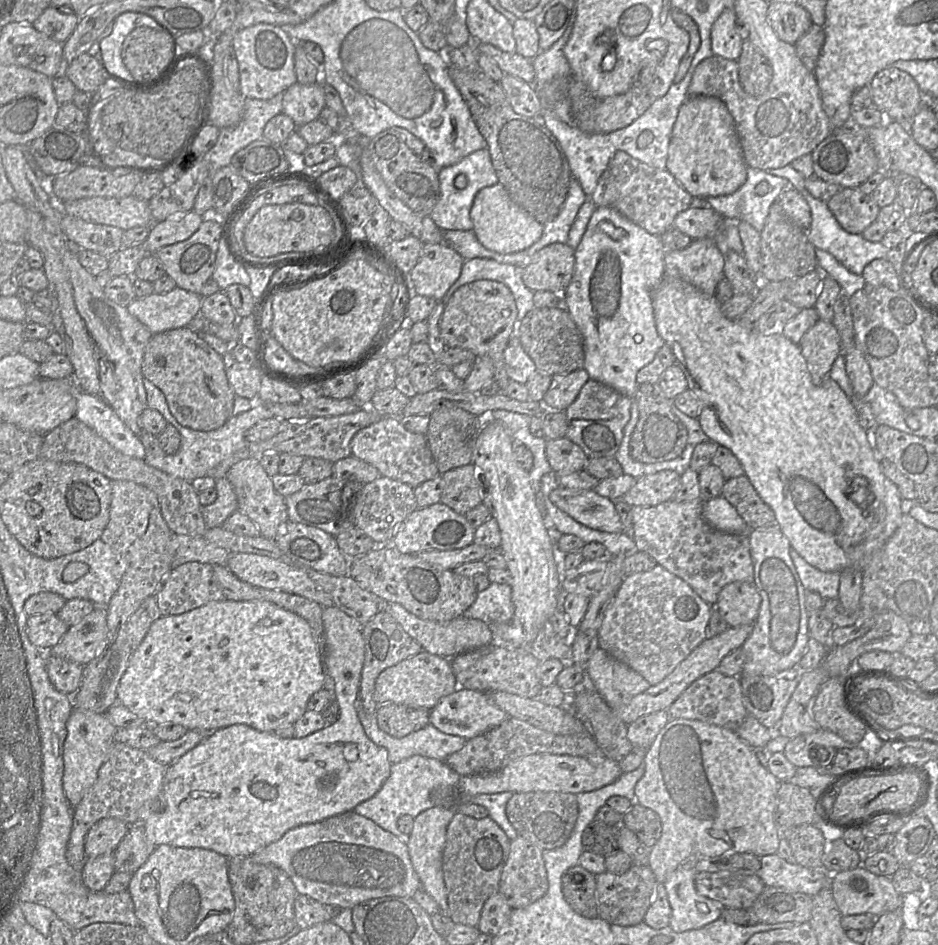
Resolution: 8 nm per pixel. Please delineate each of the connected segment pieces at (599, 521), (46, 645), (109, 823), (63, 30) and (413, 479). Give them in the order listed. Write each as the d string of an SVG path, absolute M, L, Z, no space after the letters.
M559 486L550 492L549 499L560 510L591 529L608 533L623 532L614 502L594 490Z
M55 613L30 615L27 619L27 635L39 650L48 651L64 636L68 625Z
M102 818L88 831L84 841L86 858L114 852L129 825L116 818Z
M48 6L32 23L33 27L50 38L64 43L76 28L79 16L67 7Z
M381 417L354 435L351 441L351 453L354 457L374 466L382 476L406 483L412 488L440 474L425 434L410 432L402 427L402 423L399 429L393 422L381 421L390 421L390 417Z

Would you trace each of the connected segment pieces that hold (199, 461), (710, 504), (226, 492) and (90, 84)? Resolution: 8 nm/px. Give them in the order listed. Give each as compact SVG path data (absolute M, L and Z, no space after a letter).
M143 377L142 379L147 395L147 407L157 410L171 424L181 436L179 450L173 455L164 457L145 456L144 461L147 465L165 472L173 477L191 482L195 478L211 477L223 460L233 454L245 450L250 444L246 438L246 431L261 420L273 418L273 413L265 404L255 402L253 407L241 414L232 415L227 422L220 428L212 431L196 431L180 425L169 411L166 399L162 391L153 383Z
M722 496L704 501L702 514L711 527L721 532L748 534L751 530L735 508Z
M225 478L216 479L216 500L206 506L201 506L201 513L206 528L222 526L224 521L238 509L238 502L233 487Z
M83 53L66 65L60 74L64 74L78 90L95 94L106 81L103 64L88 53Z

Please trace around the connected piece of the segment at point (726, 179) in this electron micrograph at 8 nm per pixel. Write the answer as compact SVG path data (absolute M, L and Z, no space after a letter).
M707 95L688 97L674 123L666 170L692 197L708 198L737 191L746 181L747 169L734 119L725 103Z

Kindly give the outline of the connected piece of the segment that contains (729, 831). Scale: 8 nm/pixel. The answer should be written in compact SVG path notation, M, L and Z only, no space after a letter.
M671 719L659 732L653 744L647 749L643 761L645 773L635 786L635 801L658 814L662 823L662 834L656 844L650 849L648 866L652 870L659 884L664 882L686 860L699 860L705 857L716 857L725 853L753 853L757 856L776 854L779 847L781 828L775 820L777 810L777 794L780 782L769 770L764 767L756 756L756 750L742 740L730 729L693 719Z

